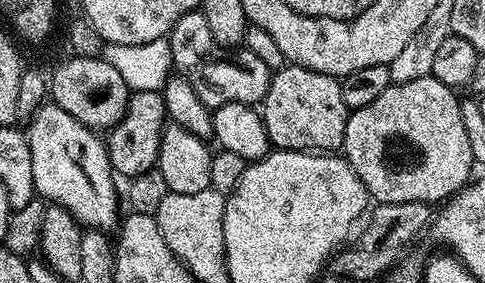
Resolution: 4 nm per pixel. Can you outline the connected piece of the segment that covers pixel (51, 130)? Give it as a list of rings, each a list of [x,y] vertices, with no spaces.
[[[45,102],[31,116],[26,135],[34,186],[45,201],[63,205],[85,229],[115,229],[116,180],[103,139],[57,104]]]

